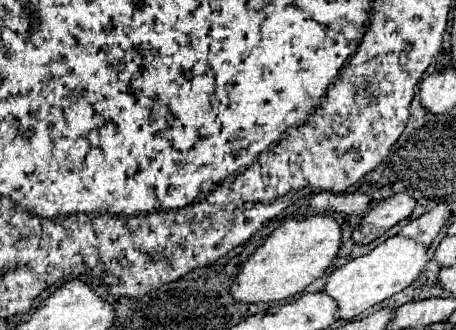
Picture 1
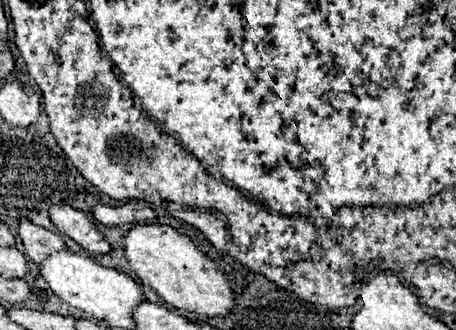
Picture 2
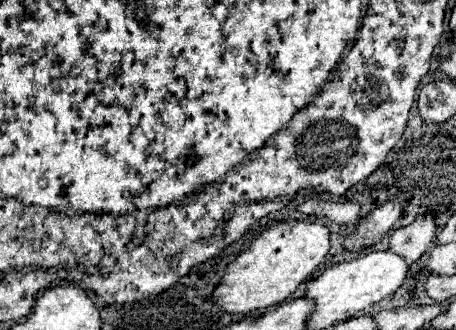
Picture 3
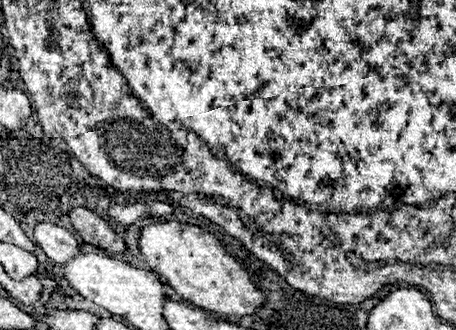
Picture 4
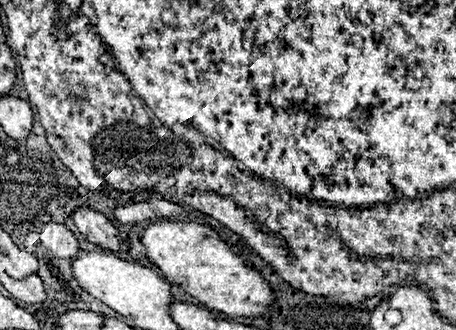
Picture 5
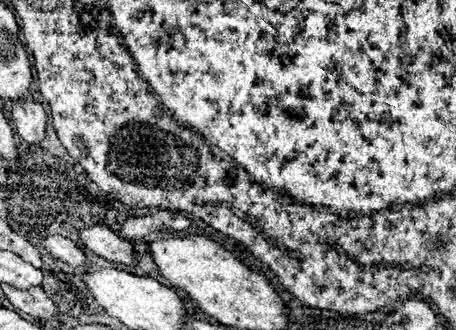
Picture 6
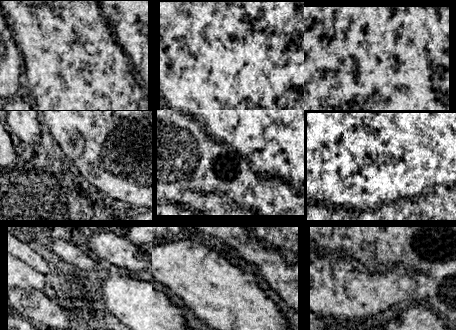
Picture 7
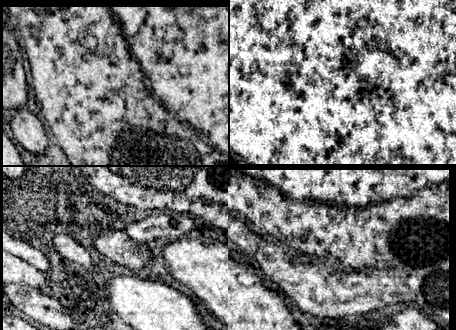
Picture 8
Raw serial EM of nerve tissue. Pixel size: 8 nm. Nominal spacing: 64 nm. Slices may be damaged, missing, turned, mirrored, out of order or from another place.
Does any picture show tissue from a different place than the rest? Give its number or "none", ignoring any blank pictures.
none

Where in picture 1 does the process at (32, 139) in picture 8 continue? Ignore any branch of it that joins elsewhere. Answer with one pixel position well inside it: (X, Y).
(443, 89)

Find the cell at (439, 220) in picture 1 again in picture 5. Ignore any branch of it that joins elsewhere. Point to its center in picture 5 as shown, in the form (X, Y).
(59, 241)

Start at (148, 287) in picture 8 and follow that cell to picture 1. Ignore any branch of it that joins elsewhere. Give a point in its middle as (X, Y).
(363, 282)

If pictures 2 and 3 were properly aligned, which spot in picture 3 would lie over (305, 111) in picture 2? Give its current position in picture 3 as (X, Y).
(147, 118)

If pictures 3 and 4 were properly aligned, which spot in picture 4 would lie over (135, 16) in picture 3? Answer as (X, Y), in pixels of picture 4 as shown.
(312, 17)

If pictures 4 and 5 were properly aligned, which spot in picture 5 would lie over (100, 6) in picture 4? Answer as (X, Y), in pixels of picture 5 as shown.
(102, 10)

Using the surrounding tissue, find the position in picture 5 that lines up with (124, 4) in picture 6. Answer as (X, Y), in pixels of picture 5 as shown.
(110, 4)

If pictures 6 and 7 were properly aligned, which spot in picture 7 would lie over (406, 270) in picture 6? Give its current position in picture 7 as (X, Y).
(403, 271)

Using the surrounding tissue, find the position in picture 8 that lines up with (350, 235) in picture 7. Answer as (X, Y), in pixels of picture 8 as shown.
(337, 234)

